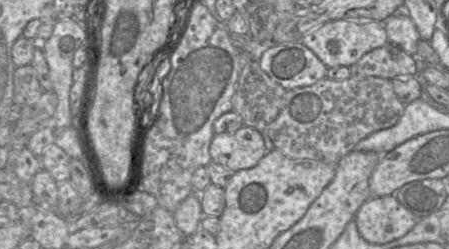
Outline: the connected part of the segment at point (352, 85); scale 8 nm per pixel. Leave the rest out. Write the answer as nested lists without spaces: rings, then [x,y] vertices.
[[[326,77],[310,86],[287,90],[282,110],[265,128],[265,132],[272,140],[274,148],[289,158],[337,164],[360,140],[395,125],[403,115],[405,106],[394,92],[392,79],[366,77],[335,80]]]

